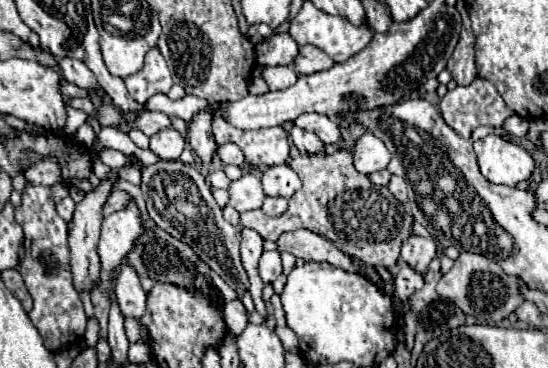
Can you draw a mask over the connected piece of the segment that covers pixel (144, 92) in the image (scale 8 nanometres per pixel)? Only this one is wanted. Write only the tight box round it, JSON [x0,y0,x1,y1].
[125,48,173,106]

